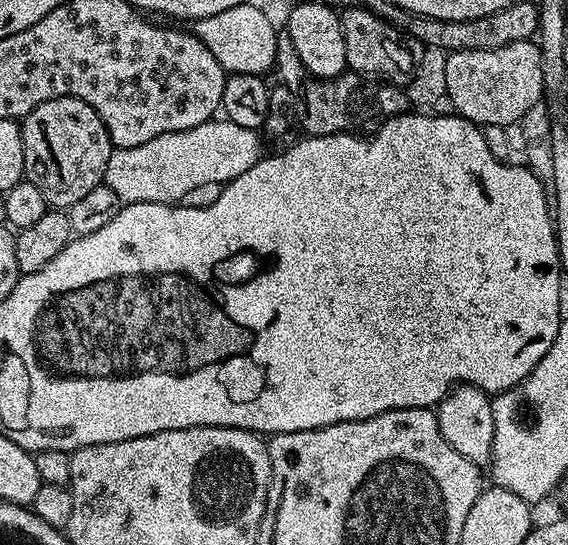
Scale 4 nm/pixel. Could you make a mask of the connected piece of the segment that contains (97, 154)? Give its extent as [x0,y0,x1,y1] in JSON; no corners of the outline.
[22,97,114,211]

